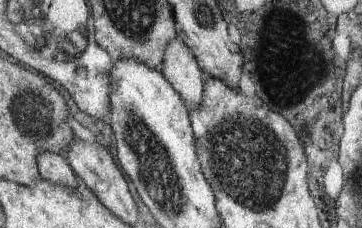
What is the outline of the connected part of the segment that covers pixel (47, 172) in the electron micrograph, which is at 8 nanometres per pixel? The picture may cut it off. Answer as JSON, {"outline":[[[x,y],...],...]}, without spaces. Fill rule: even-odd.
{"outline":[[[42,152],[38,156],[38,170],[42,180],[48,180],[54,184],[76,188],[80,182],[63,154]]]}

